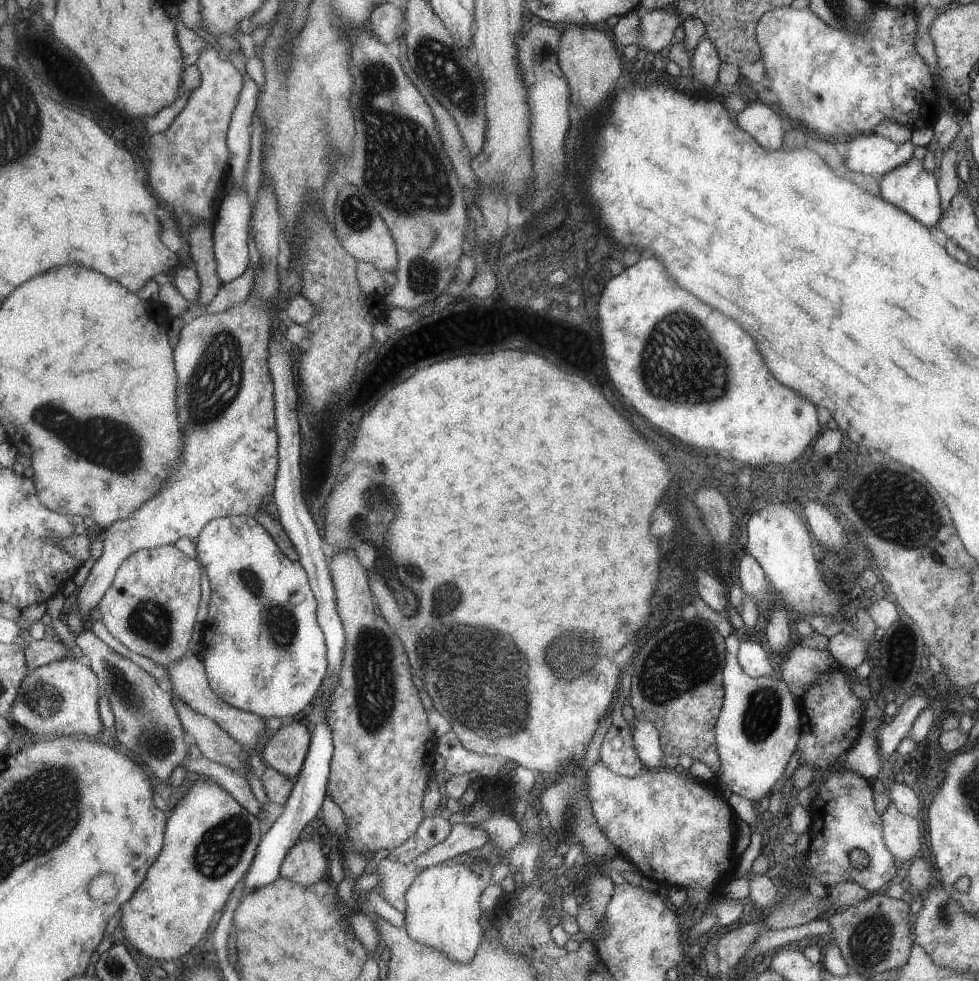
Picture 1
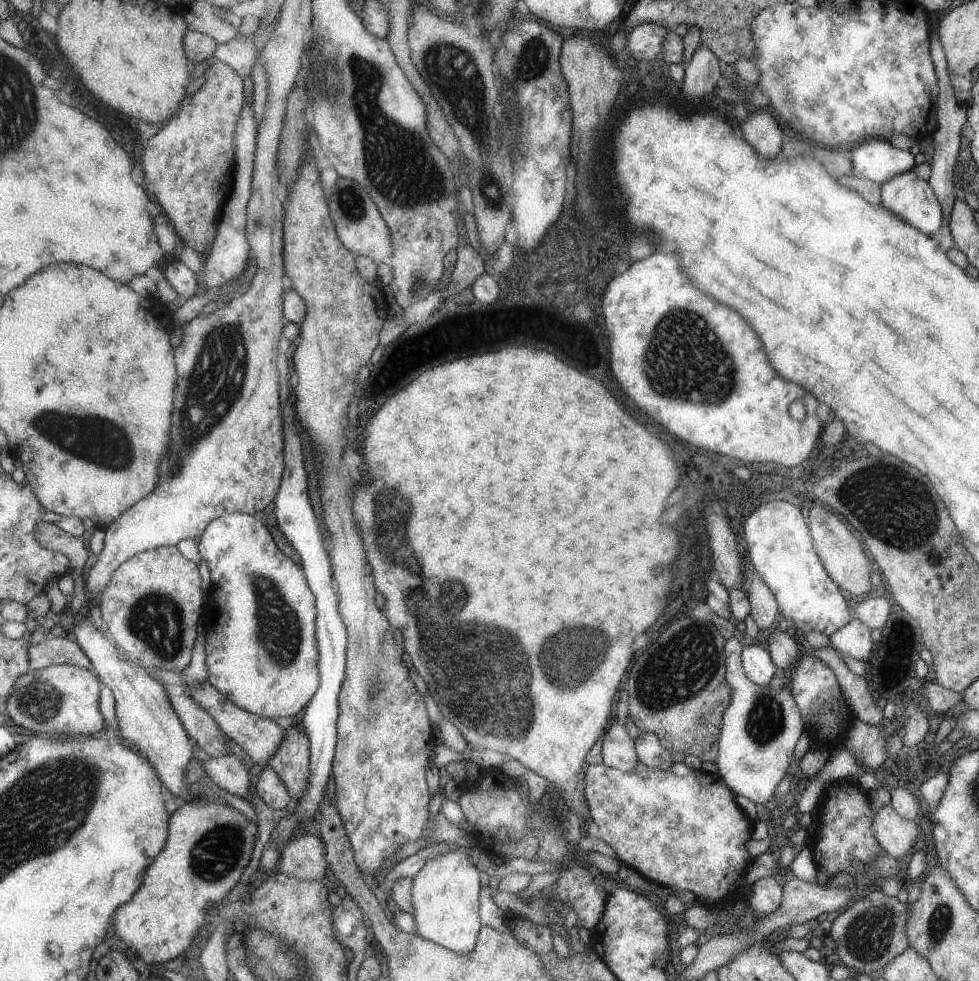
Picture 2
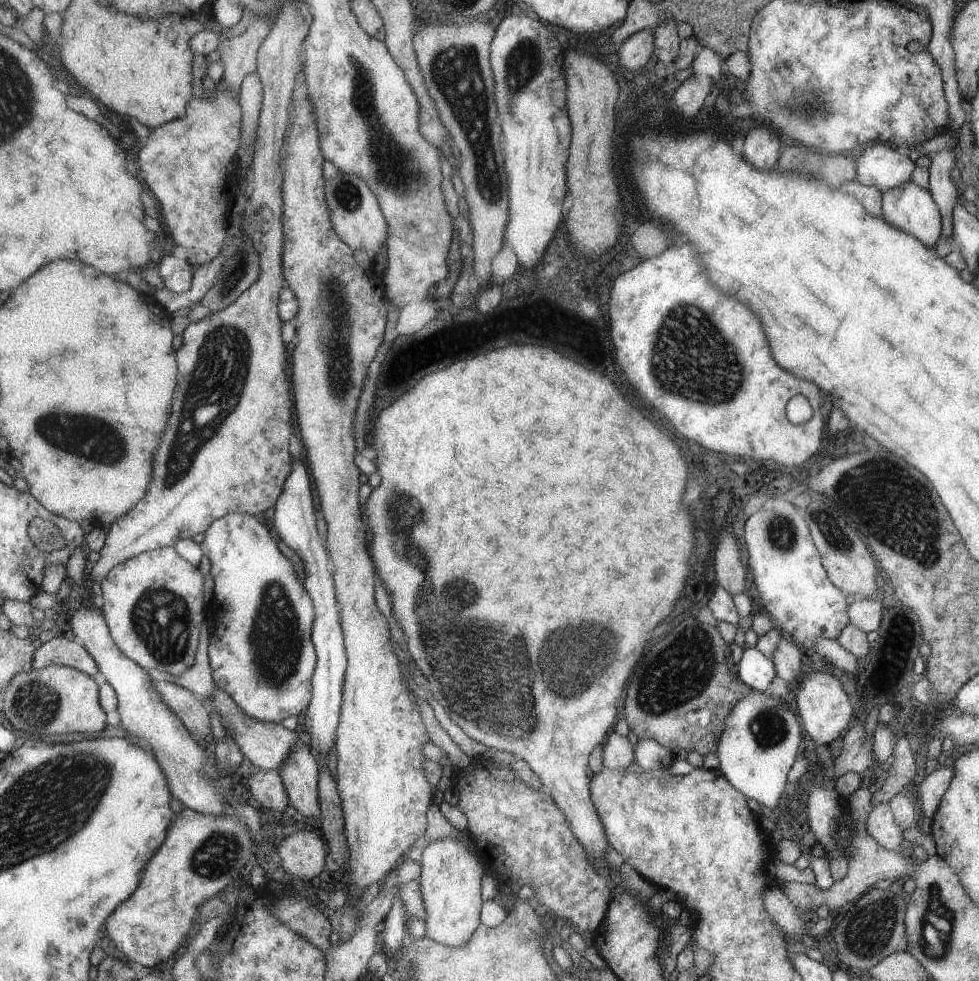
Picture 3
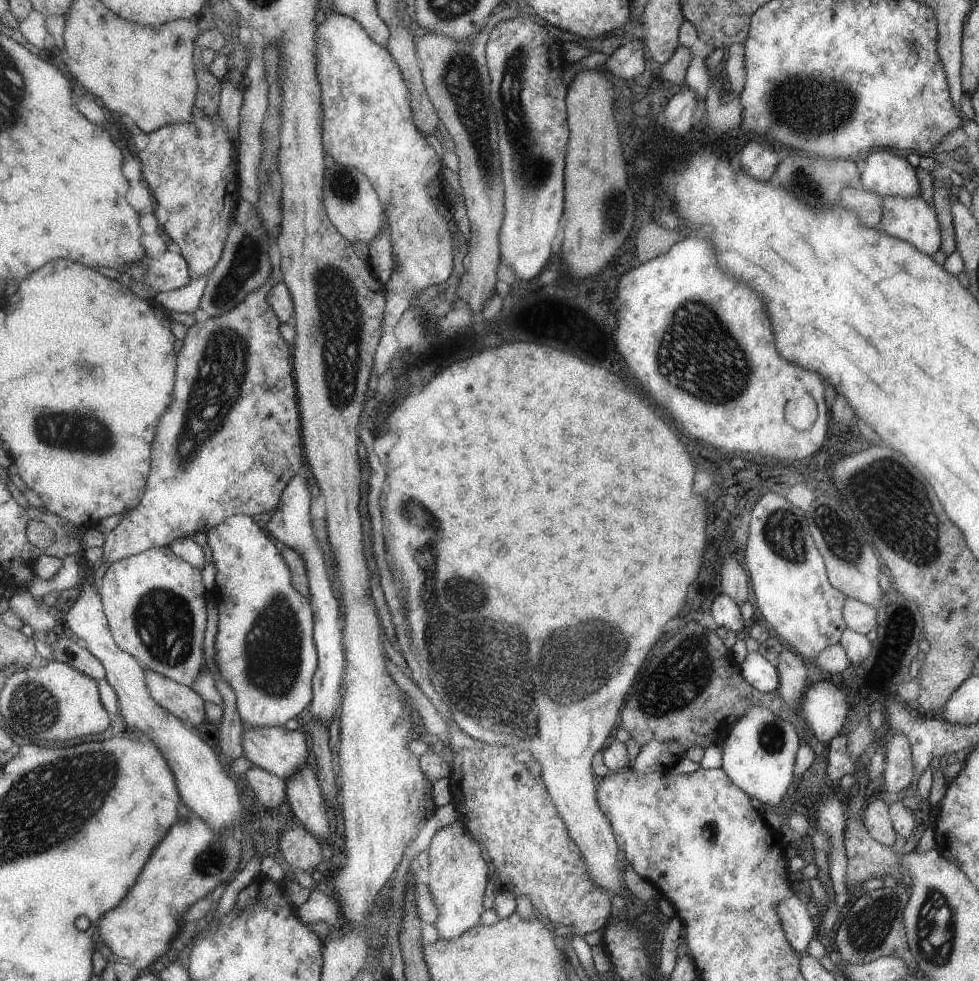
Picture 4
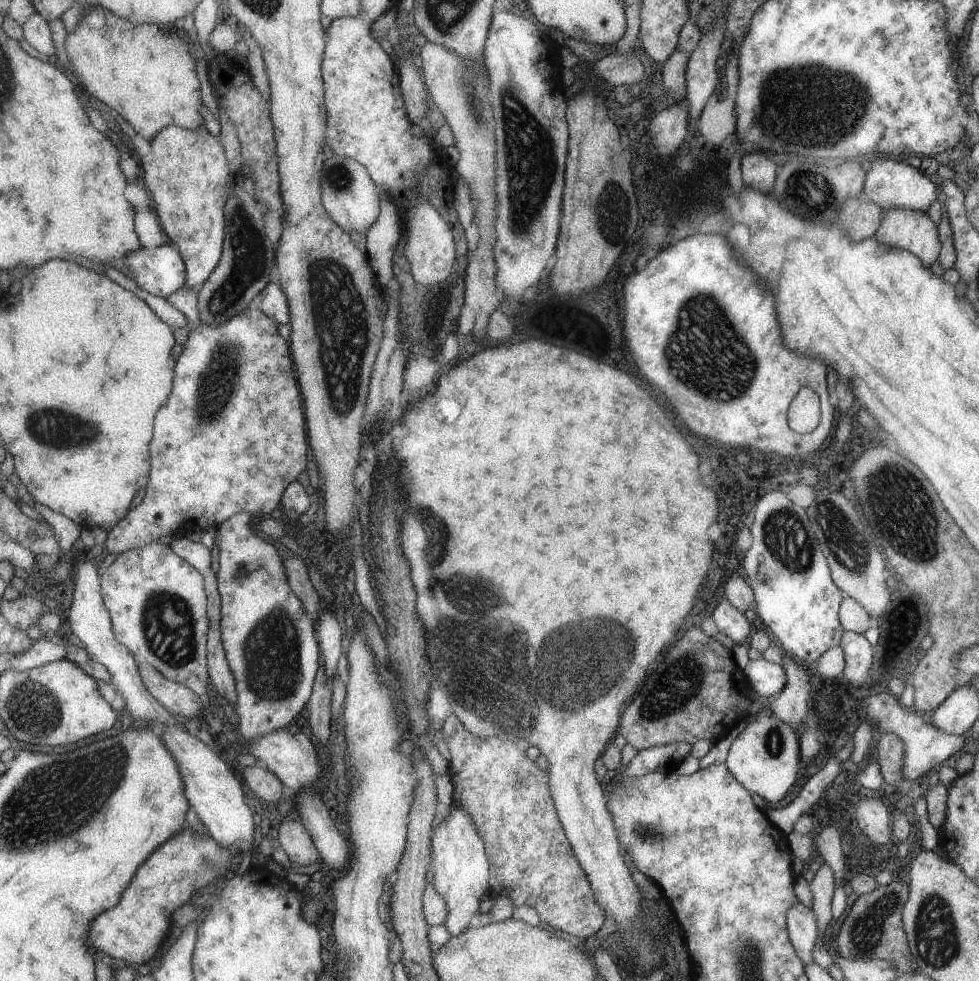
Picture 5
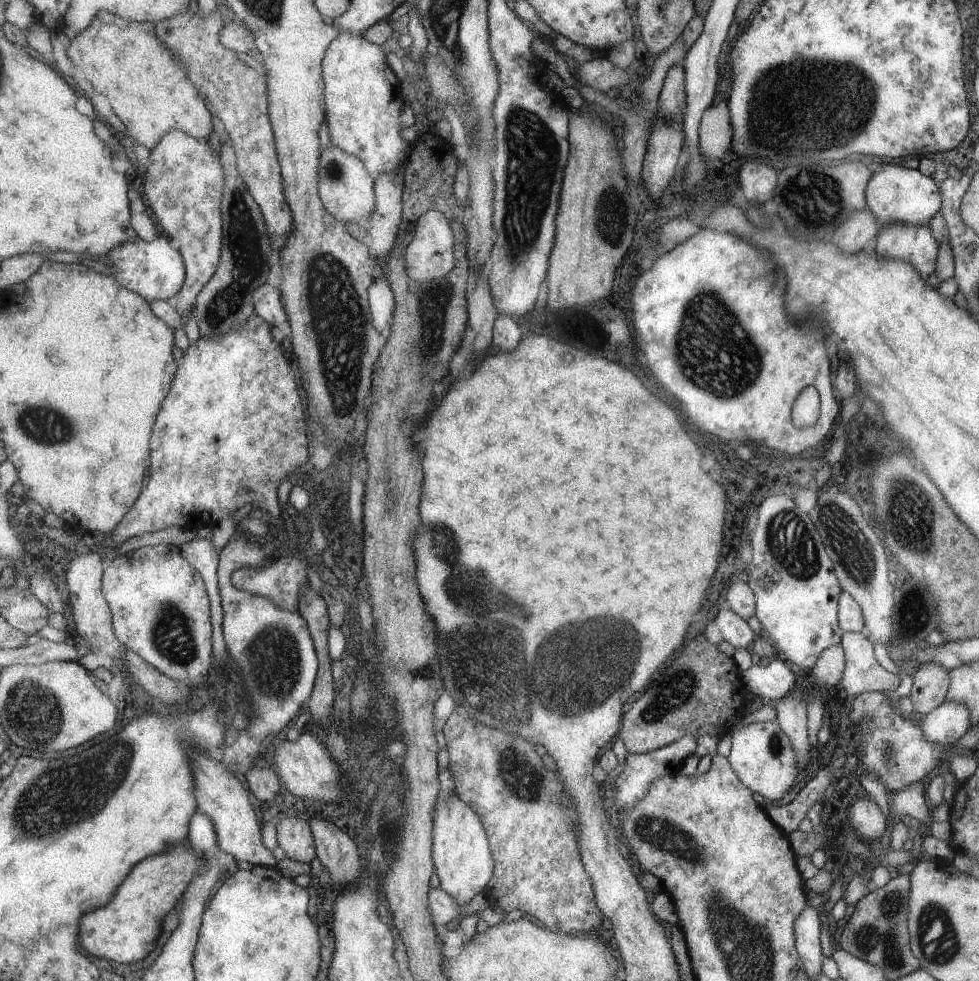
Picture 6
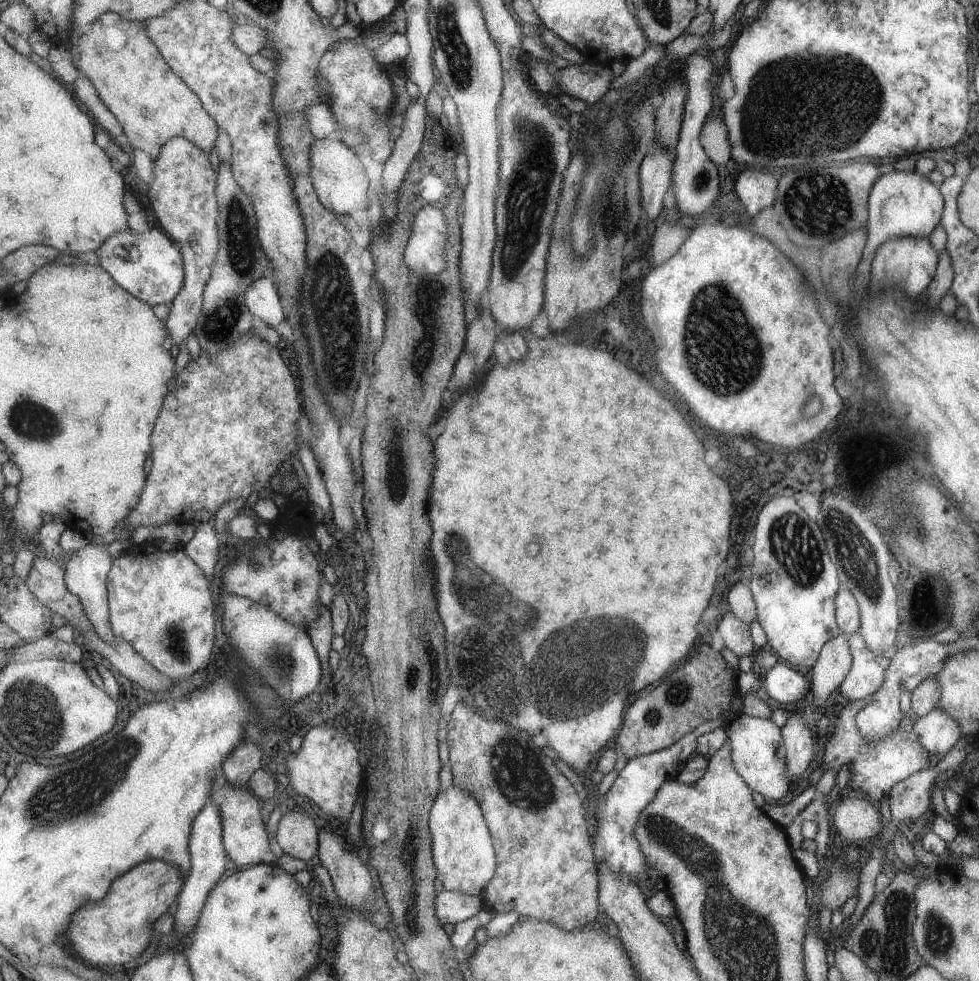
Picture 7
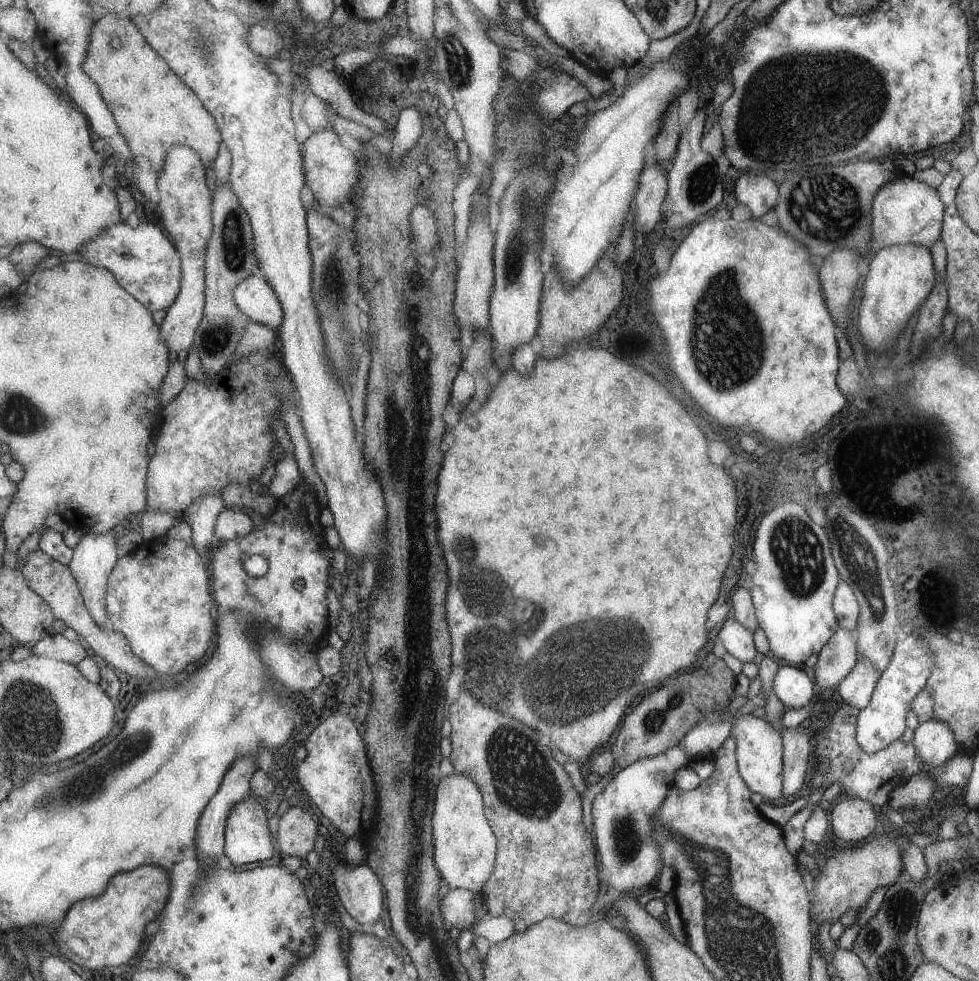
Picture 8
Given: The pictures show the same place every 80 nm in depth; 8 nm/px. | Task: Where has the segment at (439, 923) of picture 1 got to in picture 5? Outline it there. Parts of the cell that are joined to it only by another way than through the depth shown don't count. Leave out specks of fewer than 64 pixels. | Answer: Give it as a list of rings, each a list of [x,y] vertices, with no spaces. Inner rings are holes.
[[[453,804],[446,808],[449,810],[446,820],[433,829],[430,885],[437,891],[447,907],[447,914],[442,925],[450,936],[454,937],[465,929],[471,918],[477,918],[475,914],[478,914],[479,898],[486,894],[485,890],[487,890],[490,862],[484,841],[477,834],[471,817]]]

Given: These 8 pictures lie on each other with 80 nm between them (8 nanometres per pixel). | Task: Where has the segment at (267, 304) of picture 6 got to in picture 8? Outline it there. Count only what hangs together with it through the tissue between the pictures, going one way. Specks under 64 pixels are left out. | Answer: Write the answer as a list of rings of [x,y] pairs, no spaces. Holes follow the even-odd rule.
[[[251,275],[234,290],[235,302],[253,322],[279,330],[284,321],[280,296],[261,275]]]

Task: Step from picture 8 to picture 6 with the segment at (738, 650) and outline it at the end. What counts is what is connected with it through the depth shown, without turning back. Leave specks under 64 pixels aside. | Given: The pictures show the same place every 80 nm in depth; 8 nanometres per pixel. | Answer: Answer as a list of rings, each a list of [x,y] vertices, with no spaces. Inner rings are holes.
[[[725,606],[718,610],[715,624],[724,640],[735,649],[749,647],[755,637],[747,621]]]

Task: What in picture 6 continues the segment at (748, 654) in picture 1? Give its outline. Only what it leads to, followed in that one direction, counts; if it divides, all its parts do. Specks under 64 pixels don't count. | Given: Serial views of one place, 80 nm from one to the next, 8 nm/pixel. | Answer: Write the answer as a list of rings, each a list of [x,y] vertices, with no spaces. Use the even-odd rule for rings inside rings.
[[[780,658],[769,662],[766,666],[753,664],[744,670],[742,675],[745,690],[765,703],[782,699],[798,686],[799,680]]]

